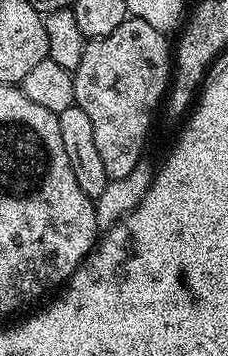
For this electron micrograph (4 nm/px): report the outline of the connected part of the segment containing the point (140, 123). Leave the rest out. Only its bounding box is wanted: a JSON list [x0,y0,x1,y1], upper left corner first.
[72,17,171,180]

